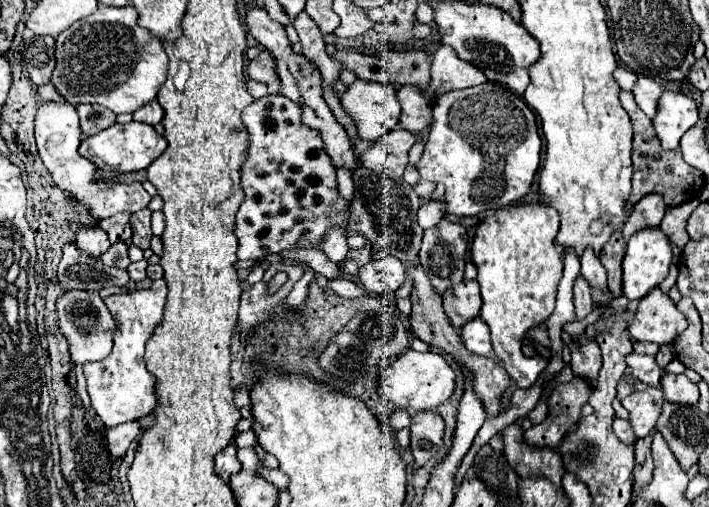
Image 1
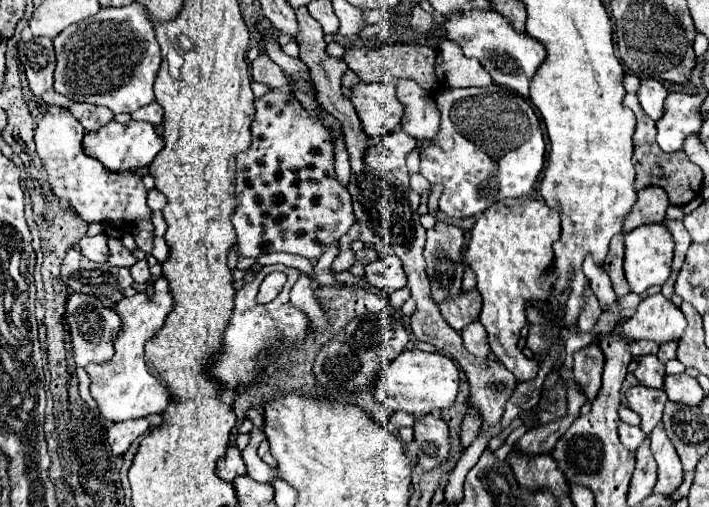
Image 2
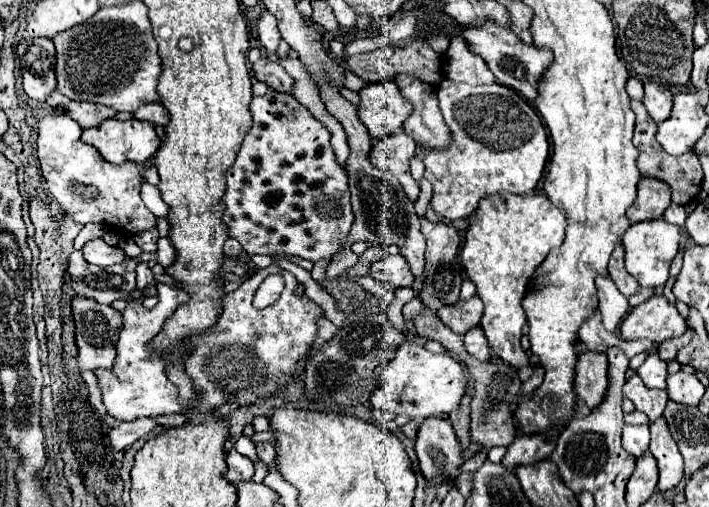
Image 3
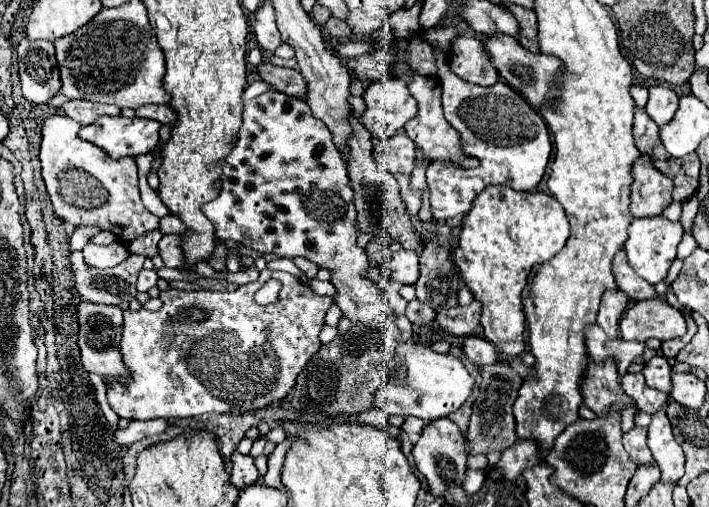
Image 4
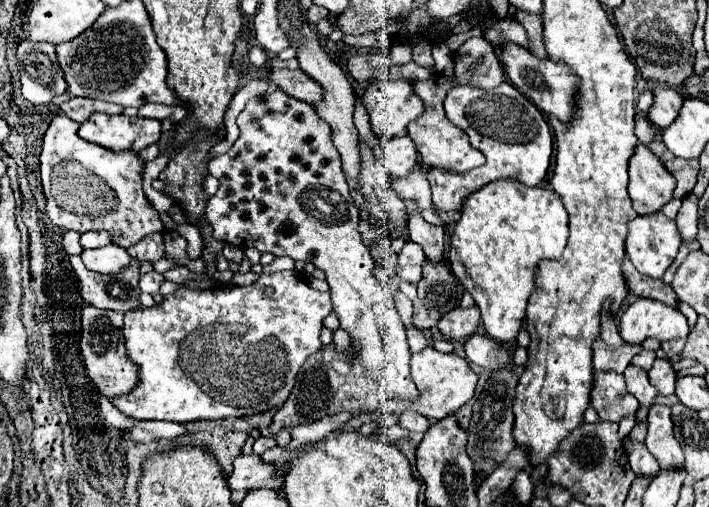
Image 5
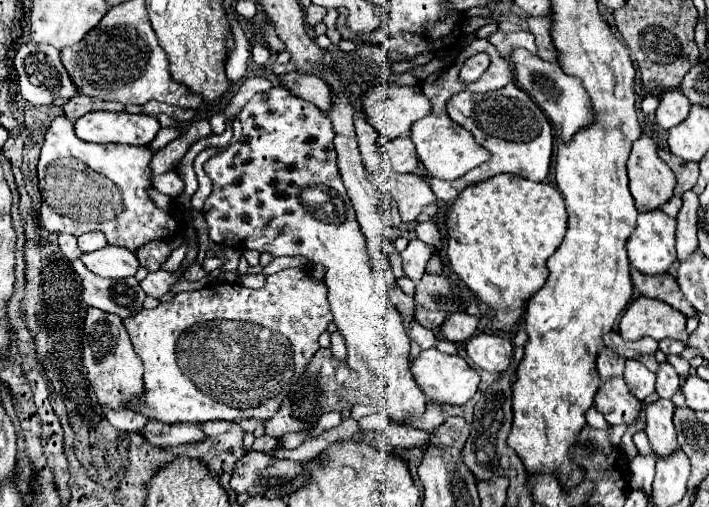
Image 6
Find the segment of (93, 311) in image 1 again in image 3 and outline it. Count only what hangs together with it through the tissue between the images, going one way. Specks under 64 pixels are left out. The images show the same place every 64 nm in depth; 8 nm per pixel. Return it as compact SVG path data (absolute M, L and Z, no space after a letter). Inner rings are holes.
M76 296L72 300L72 318L76 326L76 346L78 346L78 366L82 370L110 368L116 358L116 340L122 328L122 314L112 306L98 304L92 298Z

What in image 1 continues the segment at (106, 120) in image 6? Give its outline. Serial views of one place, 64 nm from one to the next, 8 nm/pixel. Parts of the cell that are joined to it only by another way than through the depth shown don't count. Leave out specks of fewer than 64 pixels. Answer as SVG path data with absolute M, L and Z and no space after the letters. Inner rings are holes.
M142 122L114 124L112 128L106 128L98 132L96 136L86 138L80 144L80 156L90 160L98 170L112 174L112 176L146 170L164 150L166 150L164 136L160 136L150 124L142 124Z

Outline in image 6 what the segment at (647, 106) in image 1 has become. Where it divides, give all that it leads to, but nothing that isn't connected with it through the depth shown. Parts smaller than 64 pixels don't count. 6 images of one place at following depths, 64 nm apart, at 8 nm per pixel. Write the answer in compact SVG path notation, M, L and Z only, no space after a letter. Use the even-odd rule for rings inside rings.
M680 90L658 92L658 100L660 100L660 104L658 104L654 116L656 116L656 124L664 130L680 124L680 120L684 120L684 116L688 114L690 102Z

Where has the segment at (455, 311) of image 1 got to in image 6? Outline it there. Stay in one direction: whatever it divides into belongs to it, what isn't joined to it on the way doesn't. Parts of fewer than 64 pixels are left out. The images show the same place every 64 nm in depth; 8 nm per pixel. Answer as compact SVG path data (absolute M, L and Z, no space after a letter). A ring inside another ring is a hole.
M454 312L440 324L440 332L450 342L466 342L474 336L478 322L480 316L470 316L468 312Z

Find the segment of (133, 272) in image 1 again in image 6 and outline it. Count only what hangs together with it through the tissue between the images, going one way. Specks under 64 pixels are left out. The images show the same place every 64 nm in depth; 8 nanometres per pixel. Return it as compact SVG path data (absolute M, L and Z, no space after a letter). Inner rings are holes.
M156 270L156 272L150 272L142 282L142 290L152 296L152 298L160 298L162 294L166 294L170 290L170 286L176 282L178 278L172 274L172 272L164 272L164 270Z

